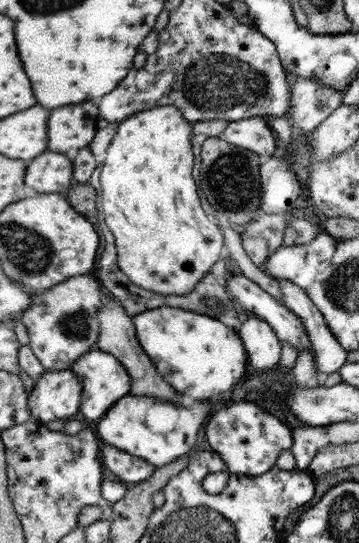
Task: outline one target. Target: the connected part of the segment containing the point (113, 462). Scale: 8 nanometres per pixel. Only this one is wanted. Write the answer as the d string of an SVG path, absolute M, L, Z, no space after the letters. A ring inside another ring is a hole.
M103 444L103 461L106 462L107 472L124 485L132 486L149 480L157 471L143 457L124 452L115 446Z

